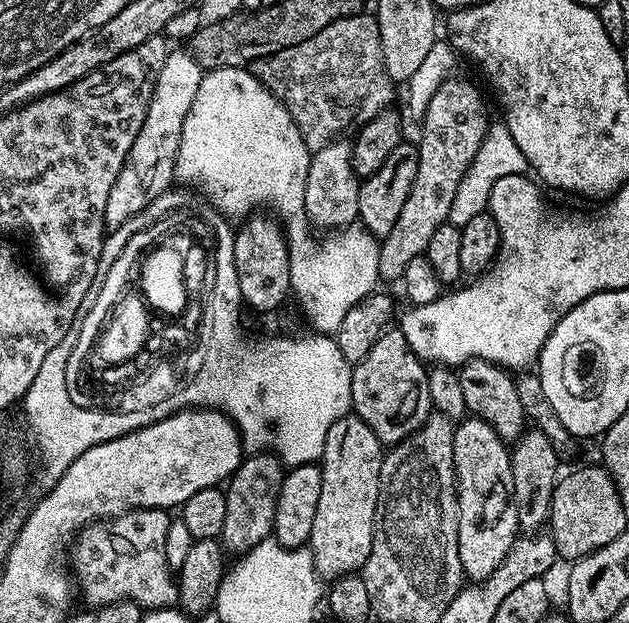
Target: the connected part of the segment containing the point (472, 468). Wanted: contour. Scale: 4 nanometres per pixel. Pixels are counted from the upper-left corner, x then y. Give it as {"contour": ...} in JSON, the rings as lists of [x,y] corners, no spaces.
{"contour":[[[473,415],[457,422],[454,431],[454,468],[458,494],[458,550],[463,574],[471,582],[483,581],[500,565],[520,536],[518,516],[512,500],[512,467],[507,442],[486,421]]]}

